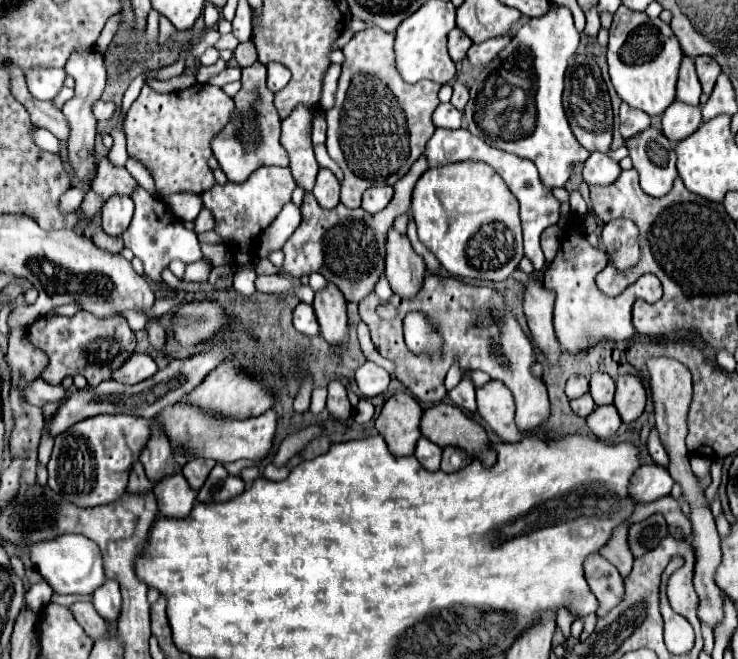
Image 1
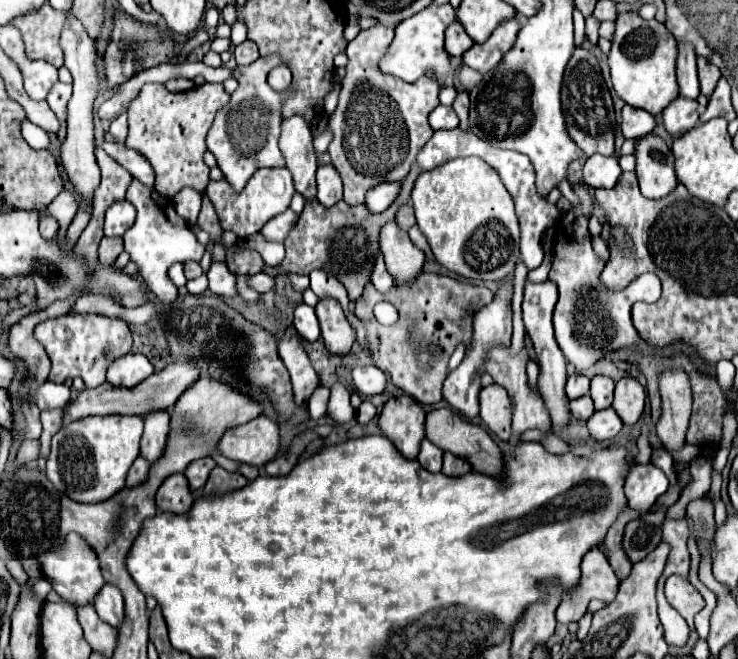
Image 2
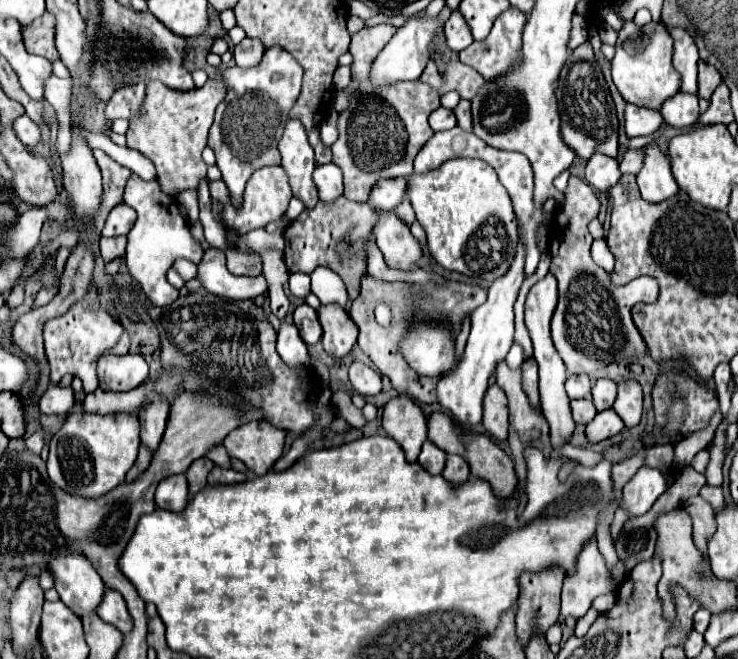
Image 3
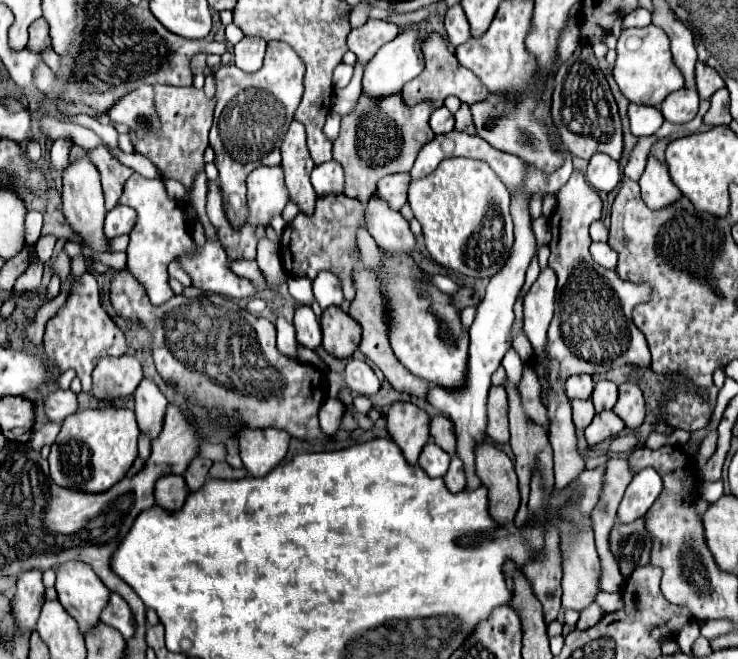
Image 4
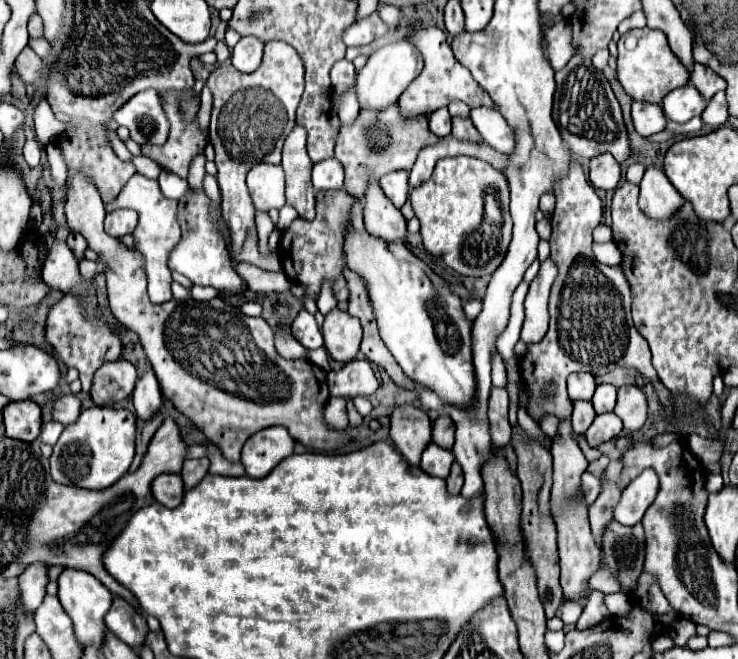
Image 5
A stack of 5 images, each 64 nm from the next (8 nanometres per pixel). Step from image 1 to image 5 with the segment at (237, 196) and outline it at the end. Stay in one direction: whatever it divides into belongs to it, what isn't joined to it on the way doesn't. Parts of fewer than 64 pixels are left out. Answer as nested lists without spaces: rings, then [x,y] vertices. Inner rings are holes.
[[[256,164],[248,172],[246,184],[256,210],[268,212],[270,208],[282,208],[286,204],[284,172],[280,164]]]

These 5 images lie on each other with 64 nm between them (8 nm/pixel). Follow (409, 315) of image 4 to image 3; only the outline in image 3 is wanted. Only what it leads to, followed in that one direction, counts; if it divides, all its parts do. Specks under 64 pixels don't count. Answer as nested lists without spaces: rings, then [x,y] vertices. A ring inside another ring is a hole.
[[[412,324],[400,340],[400,352],[408,366],[422,376],[442,378],[458,364],[454,336],[444,324]]]

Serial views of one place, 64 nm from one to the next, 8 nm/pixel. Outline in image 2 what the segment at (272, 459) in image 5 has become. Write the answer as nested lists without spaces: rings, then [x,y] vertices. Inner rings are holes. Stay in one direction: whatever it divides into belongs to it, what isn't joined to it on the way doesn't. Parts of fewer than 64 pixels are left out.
[[[258,416],[248,424],[230,428],[220,440],[220,454],[230,460],[262,468],[280,450],[278,424],[268,416]]]

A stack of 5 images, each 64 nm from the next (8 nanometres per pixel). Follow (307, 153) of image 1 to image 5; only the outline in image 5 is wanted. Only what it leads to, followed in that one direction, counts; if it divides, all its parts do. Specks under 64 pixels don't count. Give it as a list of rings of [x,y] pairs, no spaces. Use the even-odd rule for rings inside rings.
[[[296,126],[282,150],[282,168],[286,172],[286,204],[296,208],[298,216],[304,220],[314,220],[314,186],[310,182],[312,162],[306,154],[306,132]]]

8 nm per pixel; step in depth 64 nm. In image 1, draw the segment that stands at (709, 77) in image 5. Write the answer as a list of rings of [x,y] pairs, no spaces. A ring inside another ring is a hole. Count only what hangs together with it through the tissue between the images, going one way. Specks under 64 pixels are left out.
[[[698,56],[698,58],[694,58],[694,62],[696,62],[698,80],[702,84],[702,92],[710,94],[712,88],[714,88],[714,84],[716,84],[716,78],[720,74],[720,66],[710,56]]]

